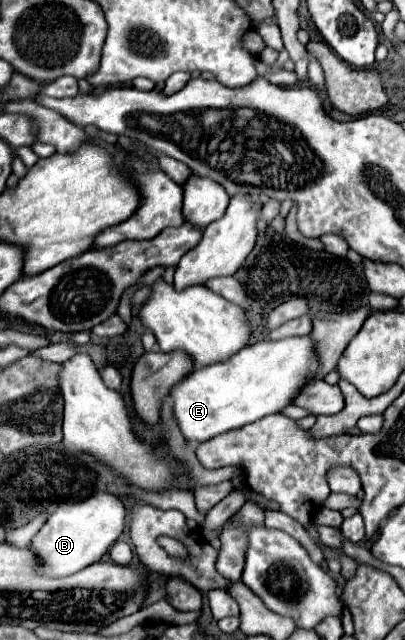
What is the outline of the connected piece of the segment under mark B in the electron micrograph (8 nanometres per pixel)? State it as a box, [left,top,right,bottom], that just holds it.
[30,492,126,576]

